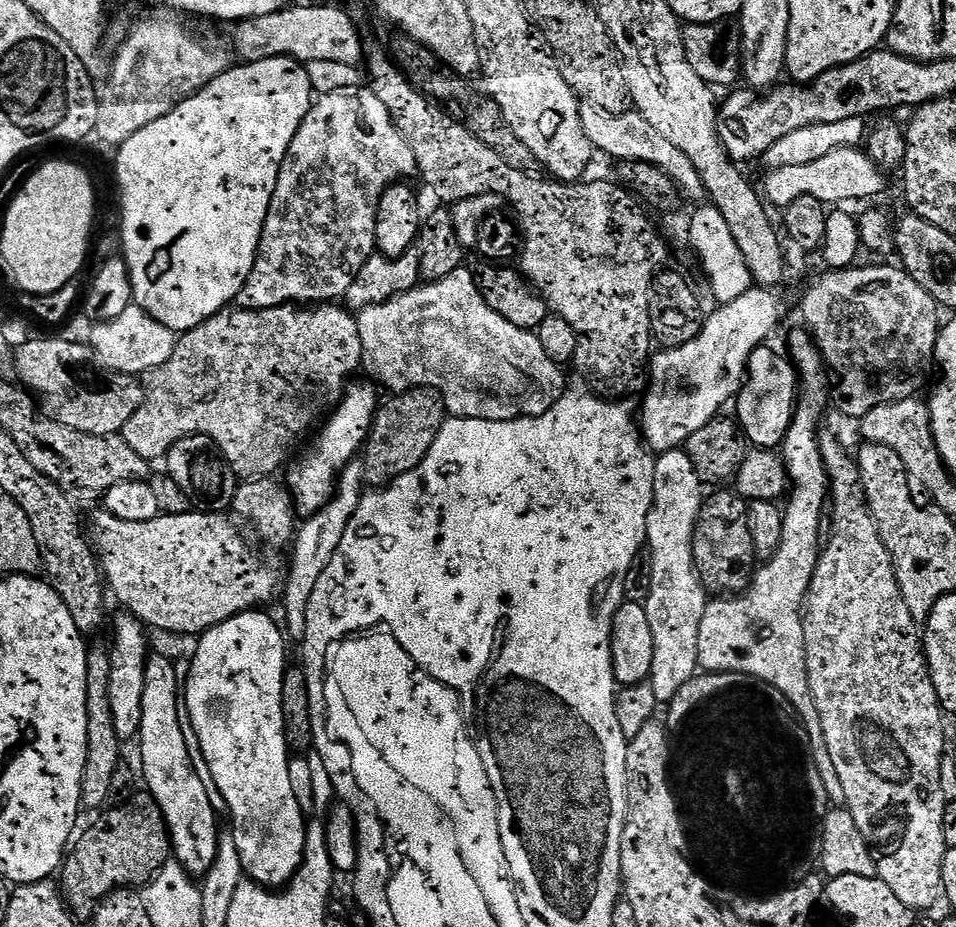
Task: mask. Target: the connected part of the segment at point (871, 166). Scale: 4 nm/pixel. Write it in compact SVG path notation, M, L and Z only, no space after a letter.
M856 146L839 148L826 154L825 158L805 165L771 169L767 174L765 197L770 204L776 204L782 210L795 199L806 196L818 198L825 204L872 198L883 190L886 177L867 153L856 149Z

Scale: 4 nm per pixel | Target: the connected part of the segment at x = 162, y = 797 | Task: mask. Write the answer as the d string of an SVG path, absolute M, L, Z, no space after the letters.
M155 652L145 662L145 689L142 690L138 735L140 768L144 771L145 782L148 783L146 791L161 808L165 826L171 836L171 851L175 859L193 877L203 878L211 870L216 858L216 808L208 797L209 785L205 777L196 773L192 756L188 753L189 737L182 723L181 673L180 676L176 673L175 666L162 653Z

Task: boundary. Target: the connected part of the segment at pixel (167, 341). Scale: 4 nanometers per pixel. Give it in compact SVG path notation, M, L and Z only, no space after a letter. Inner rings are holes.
M136 303L122 310L118 318L101 320L93 323L92 340L90 339L90 352L105 364L108 372L120 372L123 376L139 377L145 372L154 370L170 358L176 348L177 333L172 332L162 322L150 318Z

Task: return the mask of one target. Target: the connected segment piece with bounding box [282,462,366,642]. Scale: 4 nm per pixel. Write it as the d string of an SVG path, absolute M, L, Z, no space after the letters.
M356 462L348 464L340 473L337 479L337 487L333 493L333 498L330 500L326 507L320 509L315 515L307 517L301 526L297 529L296 535L293 537L292 543L292 558L290 560L290 566L288 568L288 578L286 580L286 588L282 590L282 596L284 592L284 610L286 612L286 622L284 621L284 628L289 636L289 639L294 642L303 640L306 630L306 606L309 605L310 595L314 592L314 585L318 582L318 578L321 577L322 572L325 570L330 558L333 556L334 550L338 548L338 543L342 540L342 534L345 533L345 528L348 525L350 518L354 514L354 510L360 504L360 498L364 494L362 486L365 485L365 479L363 476L363 469L361 465Z

